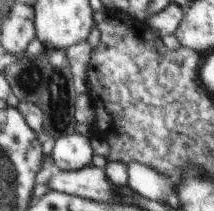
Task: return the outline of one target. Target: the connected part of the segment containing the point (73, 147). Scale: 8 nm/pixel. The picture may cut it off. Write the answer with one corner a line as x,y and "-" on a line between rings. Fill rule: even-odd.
71,133
56,138
51,158
61,171
76,171
91,165
93,155
90,140
83,135

